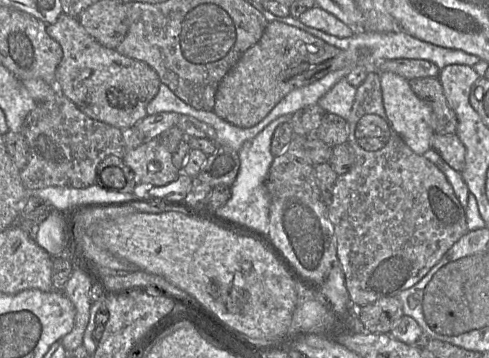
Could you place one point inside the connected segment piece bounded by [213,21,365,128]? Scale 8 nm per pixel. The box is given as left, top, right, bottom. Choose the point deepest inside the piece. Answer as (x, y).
(285, 58)

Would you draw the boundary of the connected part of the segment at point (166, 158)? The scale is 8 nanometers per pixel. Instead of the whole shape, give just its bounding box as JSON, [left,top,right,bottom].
[122,138,181,186]

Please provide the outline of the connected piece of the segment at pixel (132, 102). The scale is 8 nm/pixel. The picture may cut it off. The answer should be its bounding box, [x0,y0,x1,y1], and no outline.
[46,13,162,130]

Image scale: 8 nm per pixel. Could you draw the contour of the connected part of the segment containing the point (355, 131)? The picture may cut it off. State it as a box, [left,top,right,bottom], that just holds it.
[328,69,469,308]

